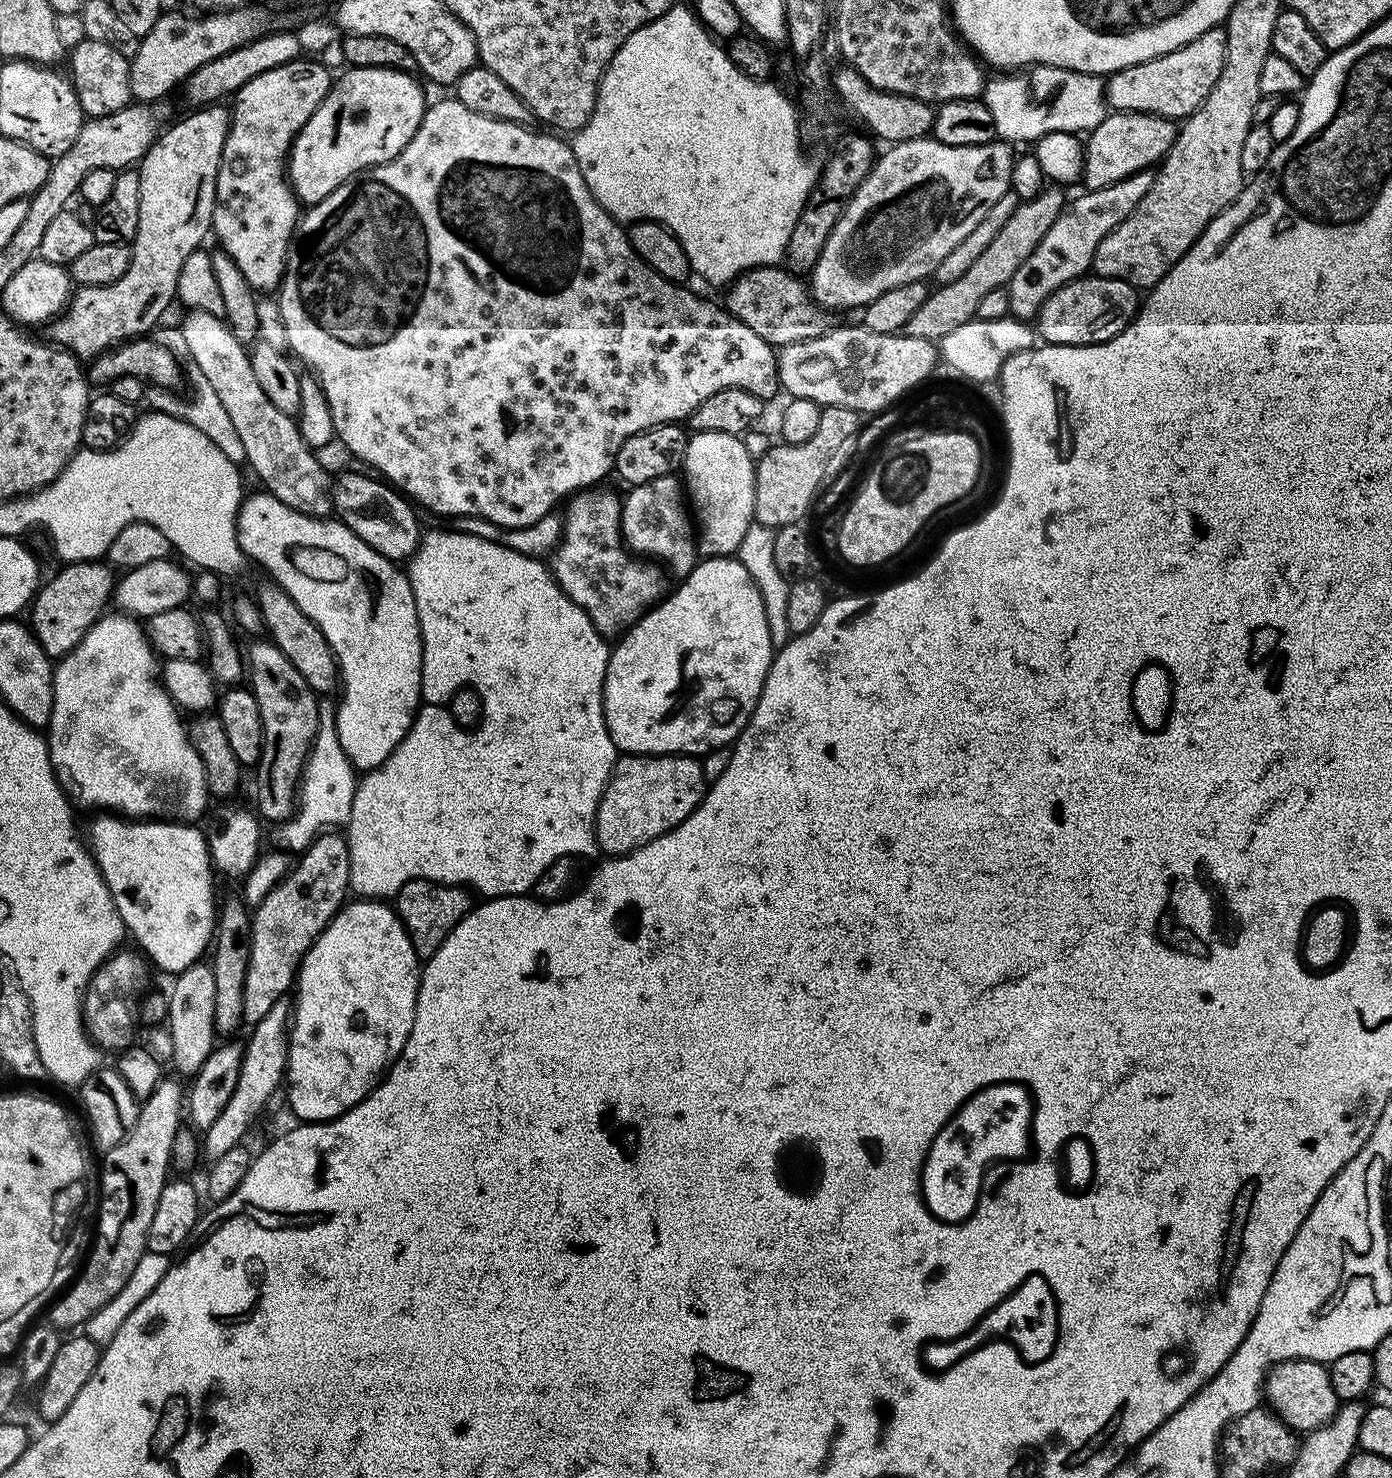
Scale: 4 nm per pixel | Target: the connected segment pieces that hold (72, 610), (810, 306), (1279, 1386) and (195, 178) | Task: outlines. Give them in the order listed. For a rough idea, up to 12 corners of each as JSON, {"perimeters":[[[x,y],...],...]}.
{"perimeters":[[[100,560],[41,583],[30,627],[42,650],[74,650],[114,596]],[[783,266],[727,285],[726,311],[773,346],[834,324]],[[1318,1360],[1278,1362],[1264,1379],[1271,1411],[1297,1434],[1342,1403]],[[200,106],[138,165],[118,282],[47,339],[82,362],[151,333],[209,235],[230,112]]]}

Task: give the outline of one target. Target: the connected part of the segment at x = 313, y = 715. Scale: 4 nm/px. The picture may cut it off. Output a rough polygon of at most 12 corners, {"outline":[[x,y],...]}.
{"outline":[[271,639],[246,648],[262,714],[254,808],[296,810],[321,701]]}

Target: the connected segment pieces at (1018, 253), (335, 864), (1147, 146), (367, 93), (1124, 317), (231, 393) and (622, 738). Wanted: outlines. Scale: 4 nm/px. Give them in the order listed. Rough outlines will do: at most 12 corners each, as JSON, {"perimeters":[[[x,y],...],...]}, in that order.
{"perimeters":[[[1048,186],[1021,200],[994,242],[933,287],[903,331],[941,342],[976,319],[1038,250],[1066,203]],[[321,832],[252,912],[242,1020],[293,991],[349,899],[348,841]],[[1105,115],[1083,145],[1085,189],[1147,172],[1177,121]],[[349,67],[292,143],[301,205],[408,145],[413,73]],[[1085,274],[1044,299],[1044,344],[1105,344],[1140,311],[1141,293]],[[187,311],[188,356],[263,489],[333,511],[330,476],[221,317]],[[704,558],[608,654],[624,754],[748,725],[774,649],[746,566]]]}

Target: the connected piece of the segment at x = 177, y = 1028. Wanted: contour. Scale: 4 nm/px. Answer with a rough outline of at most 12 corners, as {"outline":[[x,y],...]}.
{"outline":[[214,970],[173,980],[166,1027],[172,1064],[196,1075],[218,1040]]}

